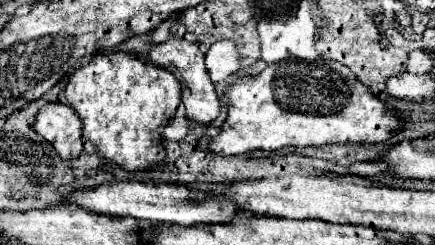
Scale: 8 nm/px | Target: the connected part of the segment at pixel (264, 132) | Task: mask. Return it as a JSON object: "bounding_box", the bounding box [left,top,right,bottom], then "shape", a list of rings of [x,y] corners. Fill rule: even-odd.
{"bounding_box":[198,59,400,155],"shape":[[[284,59],[268,65],[258,75],[244,75],[230,83],[224,91],[228,117],[222,123],[216,137],[202,137],[198,147],[204,153],[216,155],[240,155],[254,149],[276,151],[286,145],[306,147],[306,145],[328,145],[328,143],[380,143],[390,137],[392,131],[400,129],[400,119],[388,111],[388,107],[364,87],[354,73],[338,61],[302,61]]]}

